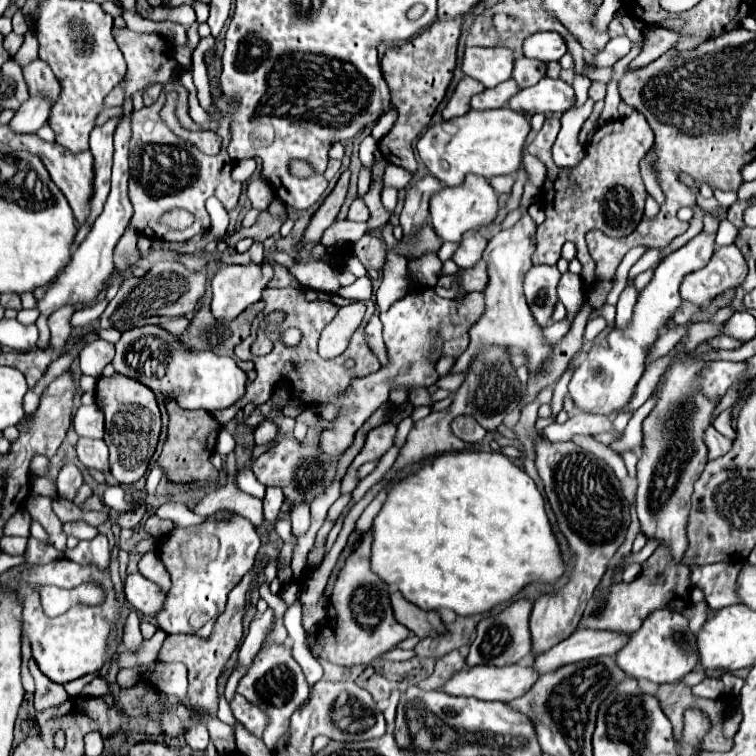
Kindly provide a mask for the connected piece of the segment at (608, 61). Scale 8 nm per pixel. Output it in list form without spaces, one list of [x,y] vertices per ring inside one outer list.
[[[625,35],[615,37],[607,43],[607,47],[599,55],[593,57],[591,65],[593,67],[611,67],[615,61],[619,61],[623,55],[627,55],[631,47],[633,47],[633,43],[629,37],[625,37]]]

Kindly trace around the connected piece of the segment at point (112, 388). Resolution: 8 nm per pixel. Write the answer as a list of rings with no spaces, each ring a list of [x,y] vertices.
[[[125,375],[101,377],[95,387],[95,403],[105,413],[105,443],[109,447],[109,473],[121,485],[137,483],[149,465],[151,455],[155,453],[159,431],[161,431],[161,413],[157,399],[149,387],[129,379]]]

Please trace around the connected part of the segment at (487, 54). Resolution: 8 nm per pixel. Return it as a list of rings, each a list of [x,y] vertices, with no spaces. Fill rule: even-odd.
[[[467,47],[463,73],[481,81],[485,87],[495,87],[511,77],[513,63],[513,51],[507,47]]]

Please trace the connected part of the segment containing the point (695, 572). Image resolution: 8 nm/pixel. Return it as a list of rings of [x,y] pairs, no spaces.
[[[713,563],[703,567],[691,567],[691,579],[695,587],[703,589],[705,601],[711,609],[723,609],[741,603],[737,595],[739,571],[739,563]]]

